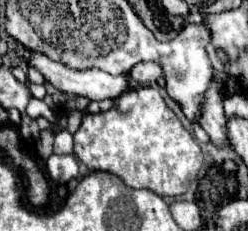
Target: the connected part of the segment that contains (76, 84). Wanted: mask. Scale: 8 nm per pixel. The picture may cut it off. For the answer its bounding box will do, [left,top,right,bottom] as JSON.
[17,45,129,101]

